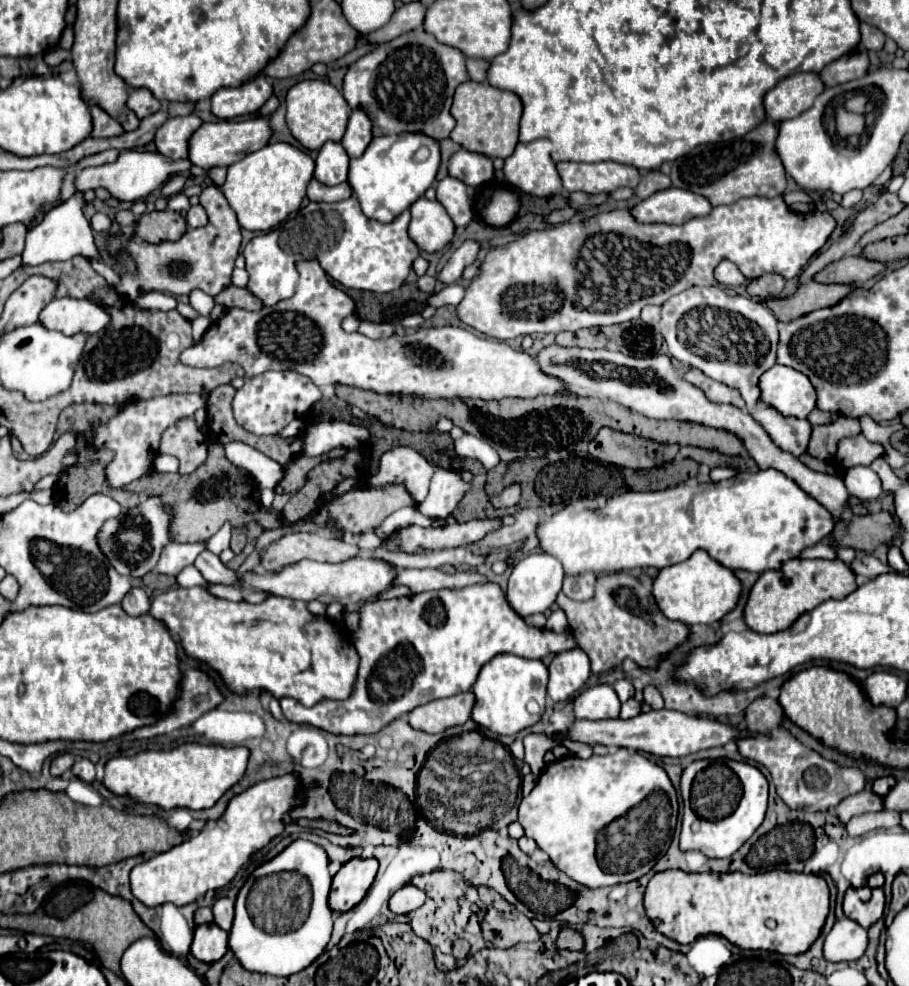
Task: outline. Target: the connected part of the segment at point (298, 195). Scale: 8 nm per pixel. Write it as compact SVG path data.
M268 143L266 147L246 155L244 159L228 167L226 183L220 187L230 207L234 209L238 223L248 231L270 231L279 227L302 205L306 197L306 185L314 175L314 161L304 151L290 143Z

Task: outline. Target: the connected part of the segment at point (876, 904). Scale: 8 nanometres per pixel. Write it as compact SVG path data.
M850 887L844 895L844 913L868 929L884 913L884 891L870 887Z

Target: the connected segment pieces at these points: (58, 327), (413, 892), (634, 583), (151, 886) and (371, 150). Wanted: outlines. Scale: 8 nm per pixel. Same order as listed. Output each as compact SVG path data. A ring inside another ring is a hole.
M62 297L50 301L42 309L38 323L48 327L50 331L60 331L64 335L88 335L102 331L110 323L110 315L100 305L94 305L88 299Z
M406 885L402 889L398 889L392 897L390 897L390 911L396 915L402 913L410 913L414 909L418 909L424 903L424 891L414 887L414 885Z
M628 573L600 575L596 595L590 601L558 601L568 617L568 629L576 637L578 647L590 657L592 673L600 675L618 667L624 659L632 659L644 669L656 669L658 663L690 637L690 627L670 621L662 615L652 591Z
M296 773L248 787L228 803L228 809L222 815L224 825L208 831L204 829L170 851L158 853L136 865L130 871L132 895L146 907L158 907L162 903L174 903L182 907L194 903L198 895L204 895L210 889L228 885L252 853L262 849L274 835L282 833L284 815L288 815L294 805L302 803L298 797L300 789L302 781Z
M390 135L390 137L374 137L362 157L350 161L348 183L364 211L370 219L380 223L392 223L396 215L410 209L410 205L424 195L424 191L432 185L436 171L440 165L440 149L438 141L426 135ZM428 147L430 157L422 163L414 163L412 155L416 149Z

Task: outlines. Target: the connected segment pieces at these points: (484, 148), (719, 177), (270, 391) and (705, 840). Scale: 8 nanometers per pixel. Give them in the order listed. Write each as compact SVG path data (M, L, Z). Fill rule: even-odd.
M466 81L458 85L454 103L452 103L452 117L456 119L456 127L450 133L450 139L462 145L468 151L482 153L490 159L500 157L506 159L518 145L518 121L522 115L522 101L518 95L510 91L496 89L488 83L474 83Z
M764 121L750 133L718 145L702 145L692 153L672 163L672 187L698 193L710 201L712 207L730 205L742 197L778 197L786 189L786 171L774 151L778 129L774 123Z
M264 371L262 375L244 381L244 385L234 395L232 409L236 423L240 423L240 427L244 427L246 431L254 435L276 435L292 419L304 415L320 397L322 393L312 383L312 379L296 371Z
M700 759L684 769L680 783L684 797L680 833L682 851L696 849L706 857L730 857L764 821L768 805L768 781L764 773L758 767L742 761L734 761L734 769L730 765L730 759Z

